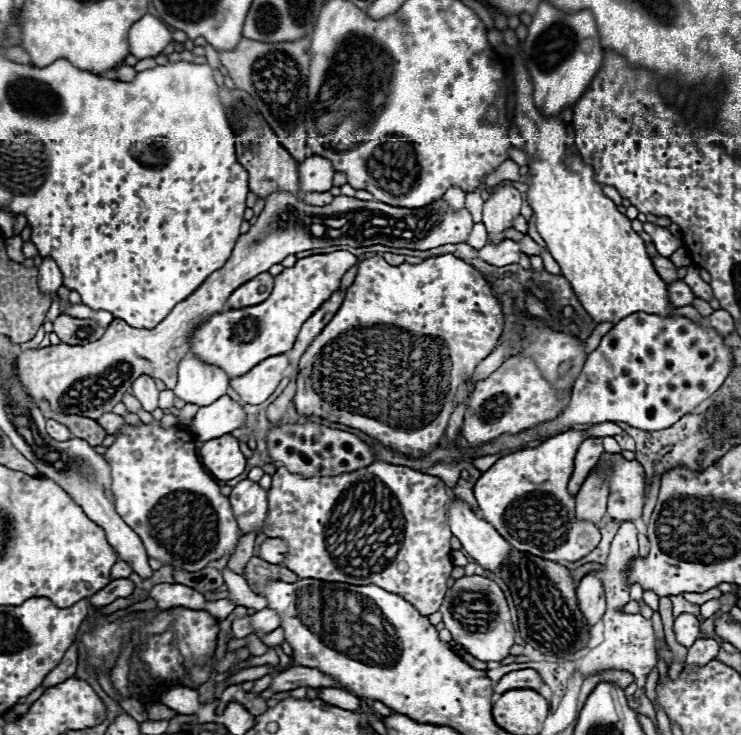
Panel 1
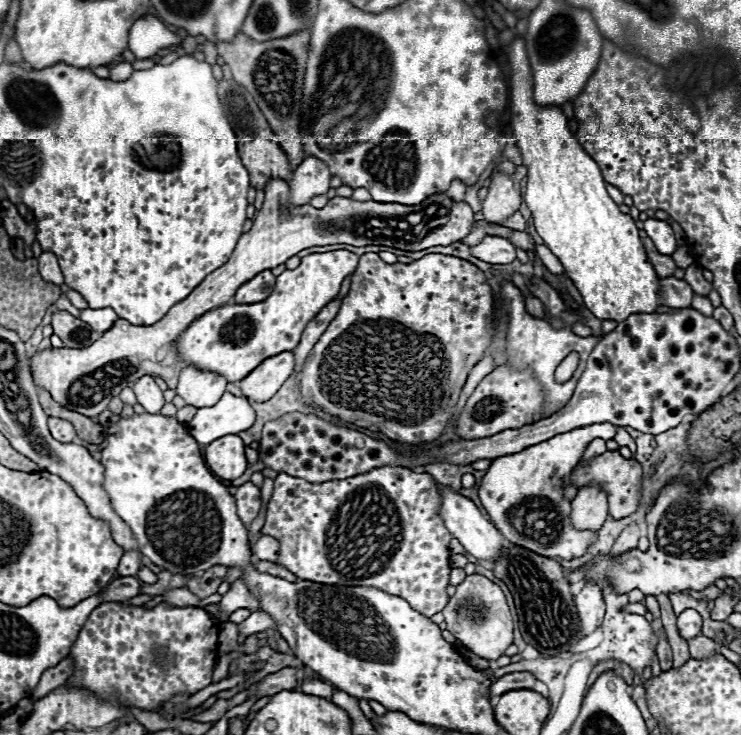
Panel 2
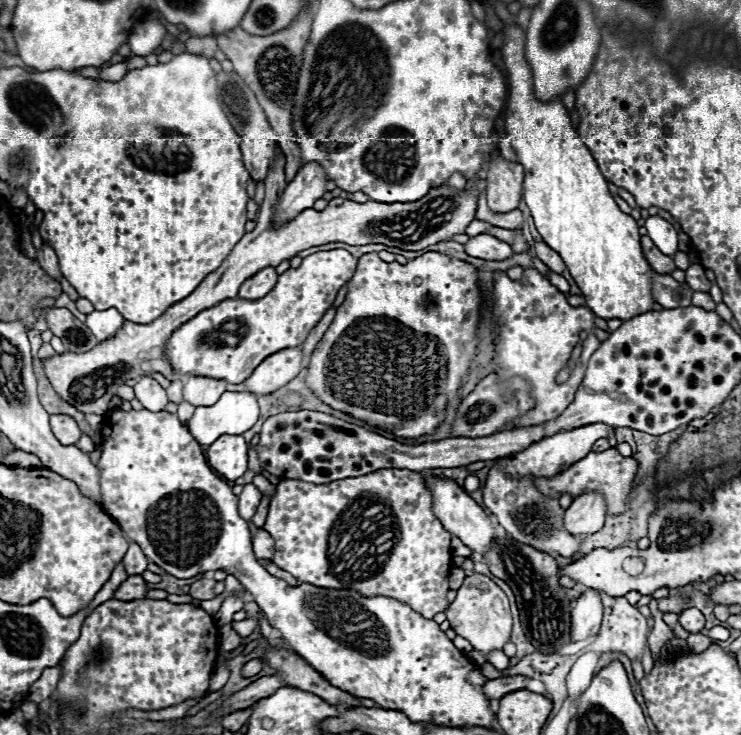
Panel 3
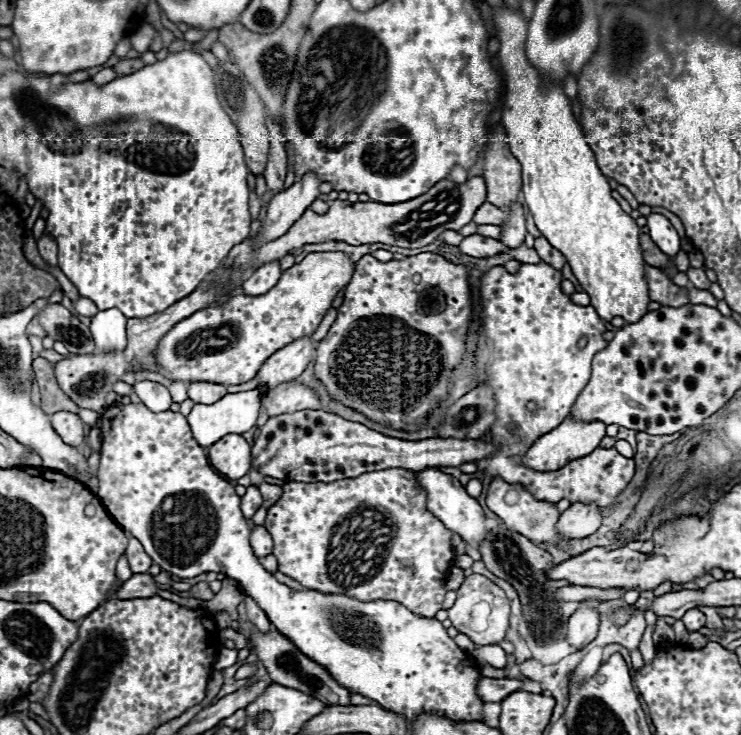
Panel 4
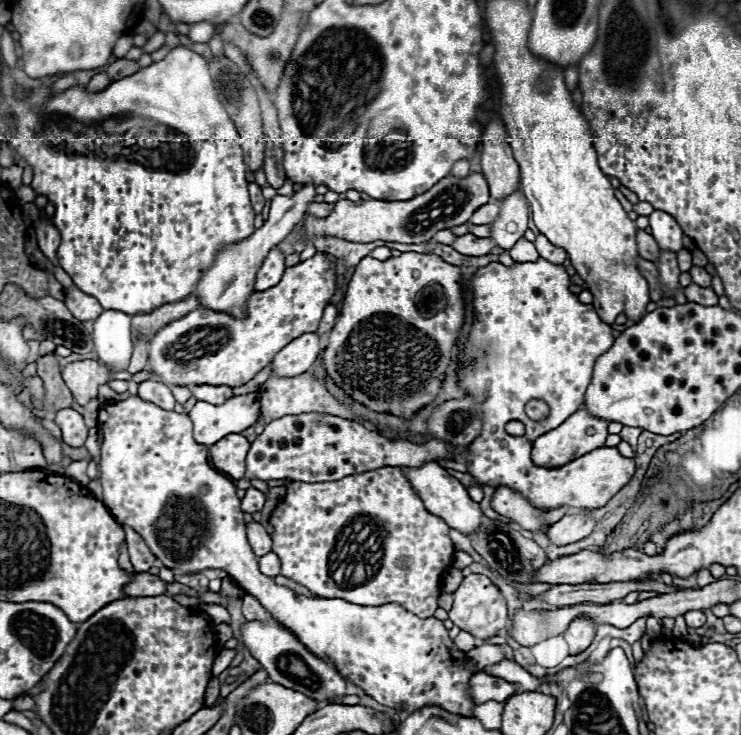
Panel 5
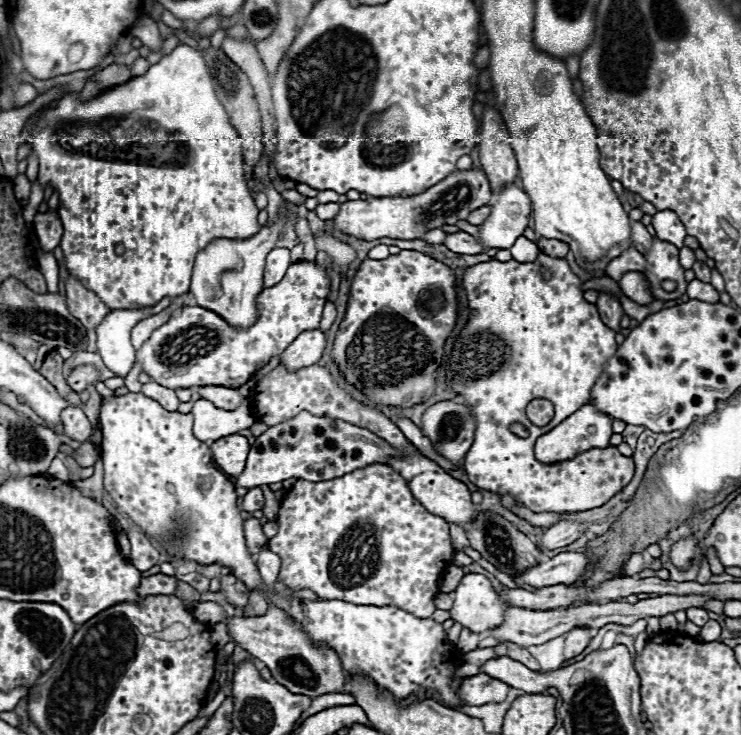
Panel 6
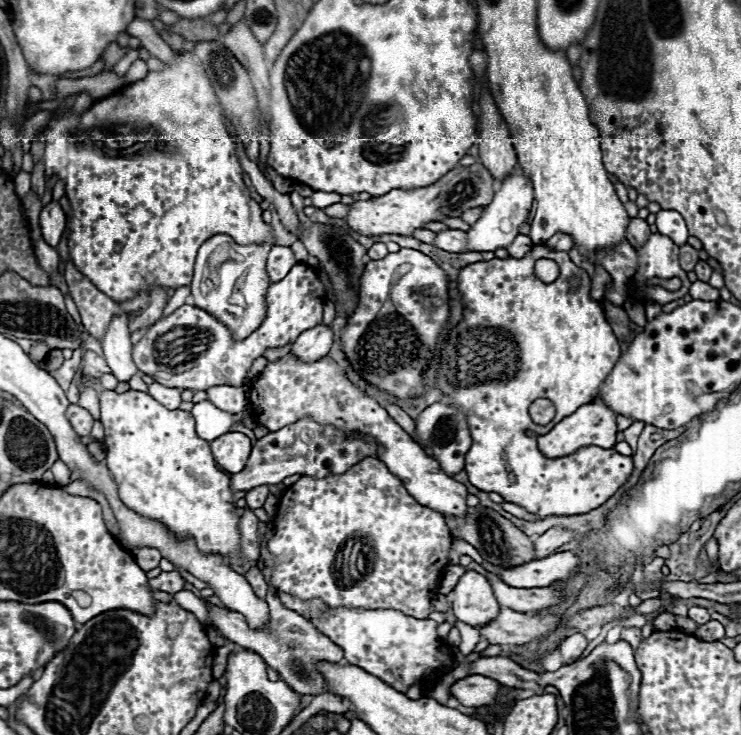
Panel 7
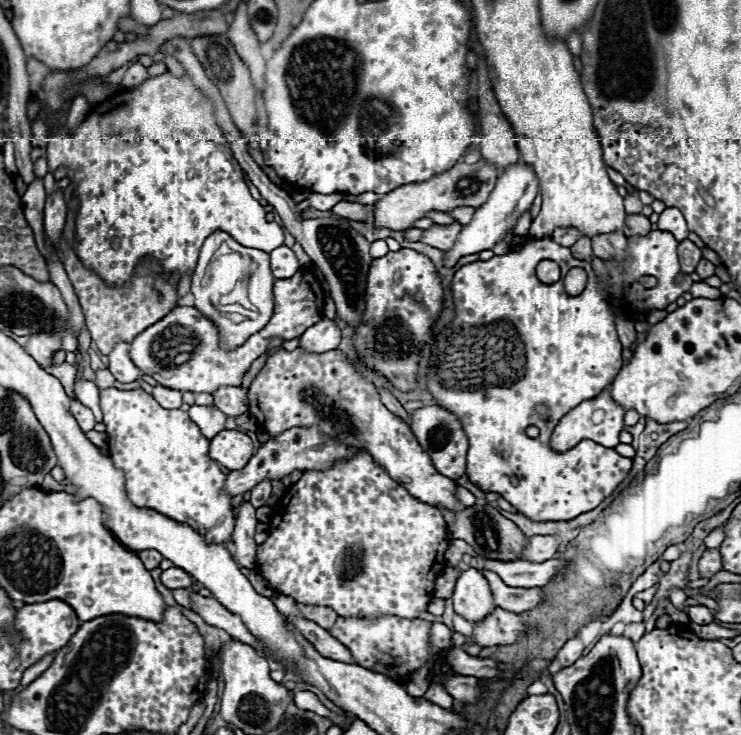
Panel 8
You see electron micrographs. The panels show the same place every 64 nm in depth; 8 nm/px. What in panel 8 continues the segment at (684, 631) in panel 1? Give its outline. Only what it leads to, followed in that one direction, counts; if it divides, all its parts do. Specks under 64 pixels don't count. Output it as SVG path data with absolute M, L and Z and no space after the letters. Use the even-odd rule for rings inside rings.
M690 606L688 608L688 616L690 616L690 620L694 622L694 624L710 624L710 622L714 622L714 616L712 616L712 612L710 612L710 608L706 608L706 606Z

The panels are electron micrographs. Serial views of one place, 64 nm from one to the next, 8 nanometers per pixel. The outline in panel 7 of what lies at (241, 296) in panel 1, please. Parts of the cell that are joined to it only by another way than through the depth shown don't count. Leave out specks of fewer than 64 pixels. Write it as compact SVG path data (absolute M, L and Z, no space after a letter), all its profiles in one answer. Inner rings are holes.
M272 246L270 256L268 256L268 264L266 264L270 282L282 280L296 264L298 264L298 260L294 258L294 252L288 246Z

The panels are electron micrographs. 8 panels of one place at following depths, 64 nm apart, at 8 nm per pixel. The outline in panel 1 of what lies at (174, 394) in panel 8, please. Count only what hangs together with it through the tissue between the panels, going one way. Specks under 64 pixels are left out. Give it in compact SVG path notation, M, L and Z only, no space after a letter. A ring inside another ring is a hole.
M140 376L134 384L132 384L132 394L140 400L142 408L146 412L154 412L158 408L158 388L154 384L154 378L150 376Z

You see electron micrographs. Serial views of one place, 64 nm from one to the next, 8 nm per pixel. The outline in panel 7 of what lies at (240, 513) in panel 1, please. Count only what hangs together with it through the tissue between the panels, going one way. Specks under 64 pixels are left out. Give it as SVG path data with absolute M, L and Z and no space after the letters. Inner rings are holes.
M260 486L260 488L252 488L246 492L246 506L250 510L256 510L256 508L262 508L266 498L268 498L268 486Z

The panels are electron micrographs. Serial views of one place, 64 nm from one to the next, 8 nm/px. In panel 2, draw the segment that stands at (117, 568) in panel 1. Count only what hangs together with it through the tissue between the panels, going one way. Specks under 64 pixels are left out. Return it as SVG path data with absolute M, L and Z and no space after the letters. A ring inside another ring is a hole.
M132 550L122 556L120 566L118 566L118 574L120 576L136 576L136 572L140 572L140 568L142 568L142 556L138 550Z

